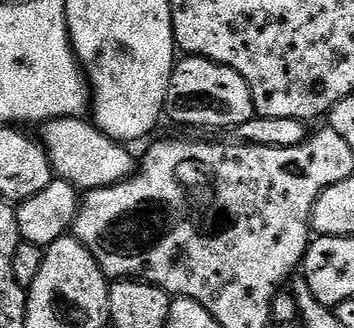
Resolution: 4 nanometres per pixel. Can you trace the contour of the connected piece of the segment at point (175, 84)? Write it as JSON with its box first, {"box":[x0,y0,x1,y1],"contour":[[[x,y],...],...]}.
{"box":[164,56,255,130],"contour":[[[186,56],[179,59],[174,66],[174,72],[170,75],[170,81],[166,86],[164,103],[164,116],[168,121],[175,120],[178,124],[191,124],[194,128],[226,128],[233,130],[237,124],[248,122],[255,115],[254,99],[248,90],[248,82],[223,64],[217,64],[206,60],[202,56]]]}

